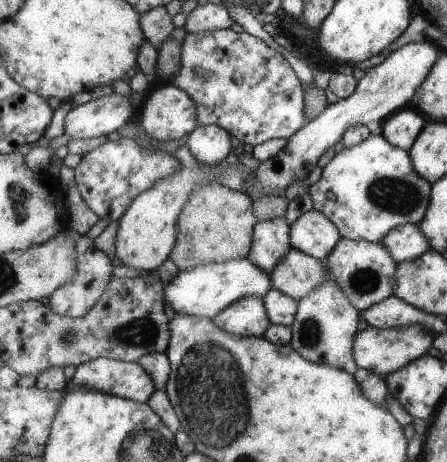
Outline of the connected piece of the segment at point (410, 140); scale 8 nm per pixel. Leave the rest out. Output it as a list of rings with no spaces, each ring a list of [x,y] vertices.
[[[401,108],[381,123],[380,136],[392,146],[408,151],[417,139],[418,133],[425,127],[427,120],[421,112]]]

